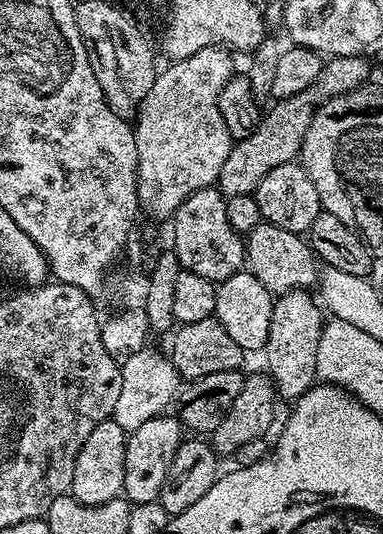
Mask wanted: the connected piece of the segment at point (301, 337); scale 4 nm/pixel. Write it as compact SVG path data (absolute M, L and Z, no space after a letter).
M291 289L288 293L279 294L272 303L270 335L264 344L262 356L268 360L266 372L276 386L277 394L283 400L285 397L288 403L295 402L297 397L302 396L318 381L318 339L322 339L326 317L317 298L312 298L312 295L307 289Z

